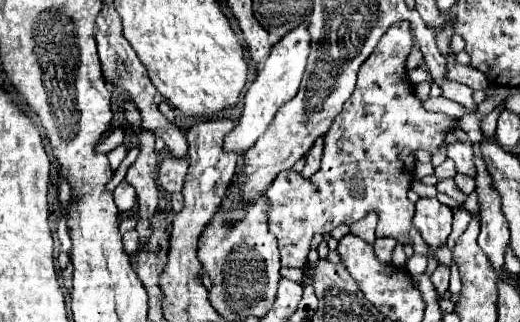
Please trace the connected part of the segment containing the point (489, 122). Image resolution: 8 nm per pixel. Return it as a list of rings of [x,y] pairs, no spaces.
[[[504,105],[502,107],[496,107],[492,113],[488,113],[488,115],[484,115],[482,117],[482,135],[484,137],[494,137],[494,133],[496,133],[496,121],[498,121],[498,115],[500,115],[500,111],[504,109]]]

